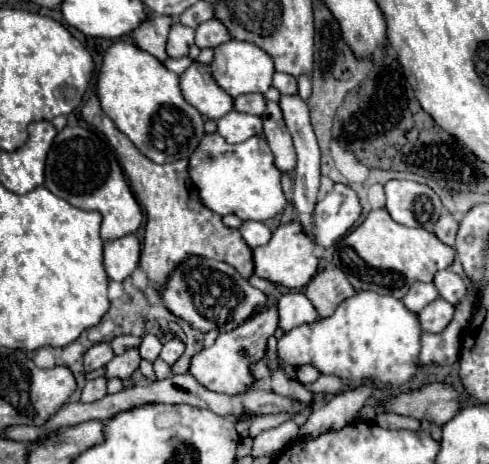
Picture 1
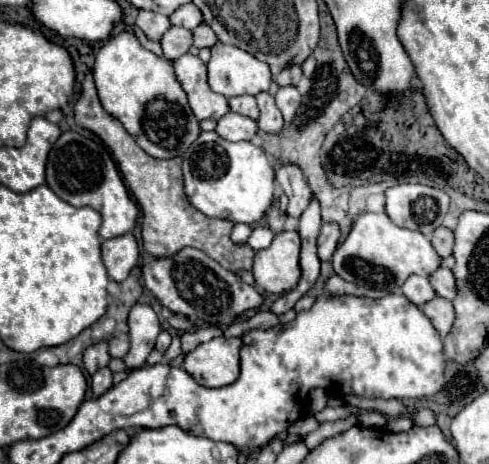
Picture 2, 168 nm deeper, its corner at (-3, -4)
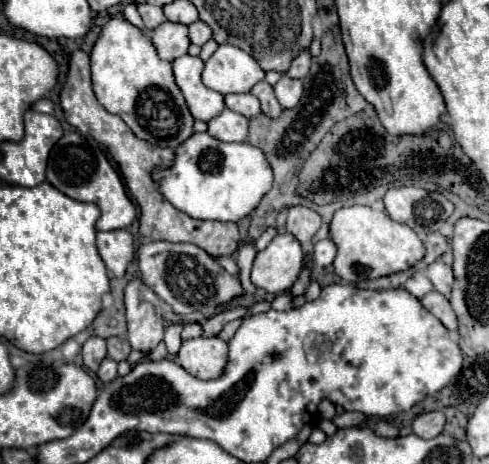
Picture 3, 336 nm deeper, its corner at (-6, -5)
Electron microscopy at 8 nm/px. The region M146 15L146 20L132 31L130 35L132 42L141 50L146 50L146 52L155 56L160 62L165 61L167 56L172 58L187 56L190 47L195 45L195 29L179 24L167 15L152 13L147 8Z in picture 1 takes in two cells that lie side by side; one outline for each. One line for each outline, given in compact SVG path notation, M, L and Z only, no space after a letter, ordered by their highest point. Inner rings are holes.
M146 8L146 20L131 33L132 42L141 50L146 50L157 60L166 60L166 46L169 30L174 22L172 17L155 14Z
M174 21L169 30L166 54L172 58L187 56L191 46L195 45L195 29Z

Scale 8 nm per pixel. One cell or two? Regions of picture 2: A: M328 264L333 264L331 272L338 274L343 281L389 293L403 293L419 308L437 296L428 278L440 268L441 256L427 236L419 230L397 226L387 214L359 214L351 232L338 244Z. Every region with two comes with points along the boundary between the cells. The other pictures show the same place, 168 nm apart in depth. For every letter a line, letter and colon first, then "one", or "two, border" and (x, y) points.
A: two, border (427, 278), (423, 275), (412, 274), (402, 284), (400, 292)

